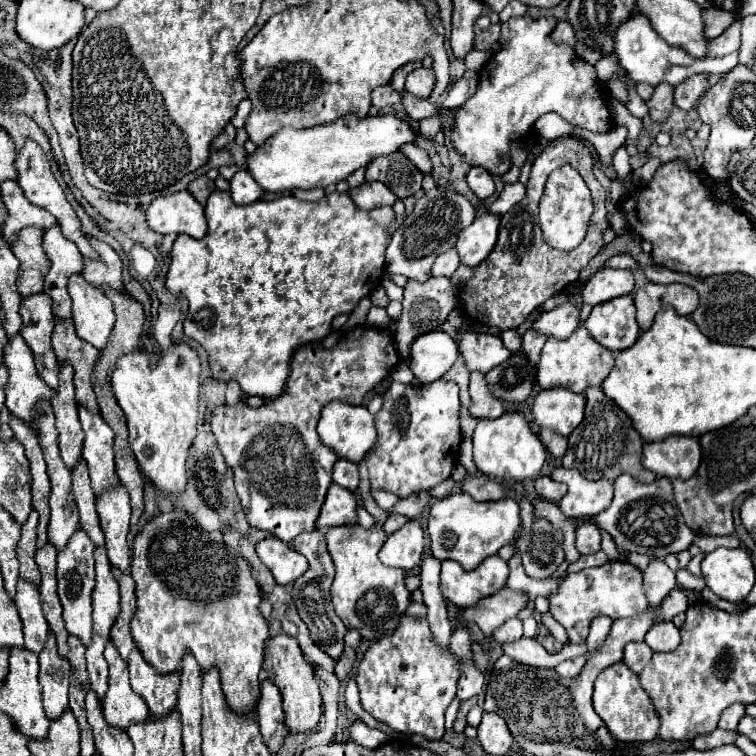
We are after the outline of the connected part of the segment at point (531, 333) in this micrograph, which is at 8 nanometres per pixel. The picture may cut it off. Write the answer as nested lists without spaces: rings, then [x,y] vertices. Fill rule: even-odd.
[[[528,328],[522,340],[524,340],[524,344],[522,344],[522,350],[526,352],[526,356],[528,356],[530,360],[538,362],[538,358],[540,358],[540,352],[542,352],[542,346],[544,346],[544,342],[546,342],[546,336],[540,336],[536,330]]]

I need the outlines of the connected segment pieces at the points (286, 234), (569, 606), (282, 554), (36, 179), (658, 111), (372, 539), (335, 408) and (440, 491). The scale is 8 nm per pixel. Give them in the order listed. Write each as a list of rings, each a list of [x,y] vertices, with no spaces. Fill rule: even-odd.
[[[214,190],[206,202],[206,218],[208,218],[208,234],[201,240],[196,240],[186,234],[179,234],[170,252],[170,270],[166,274],[166,288],[176,294],[184,296],[190,304],[186,320],[184,320],[184,334],[200,342],[208,352],[210,372],[216,380],[222,382],[238,382],[242,390],[248,396],[260,396],[260,398],[276,398],[284,390],[286,378],[290,374],[290,360],[296,348],[308,344],[308,342],[320,342],[326,338],[326,334],[332,330],[332,320],[338,314],[348,314],[356,308],[360,298],[370,296],[384,278],[384,260],[386,260],[386,248],[390,244],[390,238],[386,234],[386,226],[394,220],[394,210],[384,206],[376,210],[360,210],[348,194],[332,192],[324,196],[318,202],[304,202],[294,196],[280,196],[276,200],[258,200],[248,206],[238,206],[232,202],[230,192]]]
[[[606,562],[604,566],[598,568],[586,568],[576,574],[568,574],[556,594],[550,598],[550,614],[554,620],[558,620],[568,634],[568,642],[584,642],[590,630],[590,622],[598,614],[606,614],[612,620],[618,618],[628,618],[628,616],[638,616],[648,610],[648,600],[642,590],[642,572],[624,562]]]
[[[276,536],[264,538],[256,546],[256,552],[278,584],[292,584],[308,570],[308,560]]]
[[[26,140],[24,148],[16,154],[14,168],[16,168],[16,172],[18,172],[18,184],[22,186],[24,194],[28,194],[28,200],[30,200],[32,204],[38,204],[38,206],[42,206],[44,210],[48,210],[48,212],[60,222],[64,236],[66,236],[68,240],[72,240],[72,242],[78,246],[78,250],[82,252],[82,256],[92,256],[92,258],[96,258],[96,252],[92,250],[90,242],[86,240],[86,236],[84,236],[82,230],[80,230],[80,218],[76,216],[74,208],[68,204],[62,186],[60,186],[58,180],[54,178],[54,174],[52,174],[52,170],[50,170],[50,162],[48,162],[44,150],[42,150],[34,140]]]
[[[658,84],[654,88],[654,94],[650,96],[650,100],[646,100],[648,108],[650,108],[650,118],[658,124],[666,122],[666,118],[670,116],[670,110],[674,106],[674,86],[670,84]]]
[[[374,524],[372,528],[362,526],[336,526],[326,530],[326,544],[328,552],[336,566],[336,576],[332,582],[332,602],[342,618],[342,622],[348,628],[354,628],[360,632],[364,640],[378,640],[382,636],[388,636],[396,630],[398,618],[406,612],[410,604],[410,590],[404,584],[404,570],[400,568],[388,568],[380,562],[378,552],[386,540],[386,532],[380,524]],[[368,590],[376,590],[380,594],[380,602],[370,606],[364,600],[364,594]]]
[[[330,402],[318,422],[320,440],[340,458],[360,462],[376,442],[374,416],[364,406]]]
[[[452,477],[447,478],[442,483],[430,489],[428,492],[434,499],[442,499],[447,495],[451,494],[453,487],[455,486],[455,481]]]

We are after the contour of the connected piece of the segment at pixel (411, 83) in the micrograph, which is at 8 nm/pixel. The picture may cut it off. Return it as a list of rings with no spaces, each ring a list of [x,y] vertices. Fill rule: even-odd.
[[[416,68],[408,74],[406,78],[406,90],[418,98],[428,98],[434,90],[436,84],[436,76],[432,72],[432,68]]]

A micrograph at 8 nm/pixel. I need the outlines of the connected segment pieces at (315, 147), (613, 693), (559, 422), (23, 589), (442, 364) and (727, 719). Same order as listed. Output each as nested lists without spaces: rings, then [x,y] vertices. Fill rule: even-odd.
[[[388,112],[366,116],[364,120],[344,116],[336,122],[302,130],[286,126],[268,142],[264,142],[258,152],[248,156],[246,170],[252,172],[254,180],[268,192],[310,190],[318,186],[326,188],[346,180],[358,168],[366,168],[374,158],[394,154],[400,150],[400,146],[416,140],[418,132],[408,124],[408,120]]]
[[[624,662],[612,664],[600,672],[594,682],[594,710],[608,726],[610,734],[622,742],[650,742],[658,734],[658,716],[652,708],[650,696],[642,690],[638,674]]]
[[[546,388],[534,398],[532,414],[540,428],[570,436],[570,432],[584,420],[584,406],[584,394],[570,392],[568,388]]]
[[[20,578],[18,592],[14,596],[22,624],[24,624],[24,646],[36,654],[42,652],[48,638],[48,622],[40,606],[40,590],[36,584]]]
[[[432,330],[412,342],[408,366],[418,382],[428,384],[442,378],[458,358],[458,348],[454,340],[442,332]]]
[[[736,702],[736,704],[730,704],[730,706],[728,706],[728,708],[722,712],[718,728],[736,730],[738,722],[740,722],[744,716],[746,716],[746,704],[740,704],[740,702]]]

